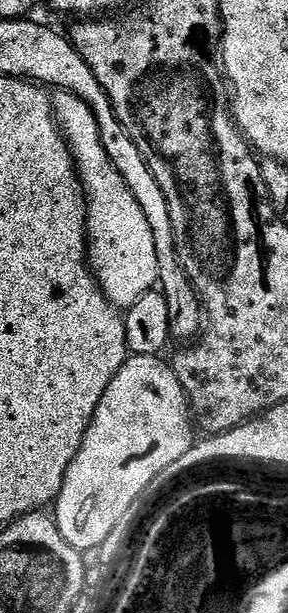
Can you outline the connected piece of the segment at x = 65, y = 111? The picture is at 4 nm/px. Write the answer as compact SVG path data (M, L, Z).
M70 93L52 94L53 116L65 134L73 152L73 164L85 195L87 226L87 260L110 305L118 310L130 309L143 294L158 284L157 251L150 216L141 207L139 197L131 195L131 187L123 183L123 175L115 171L115 163L107 159L99 123L89 104Z

